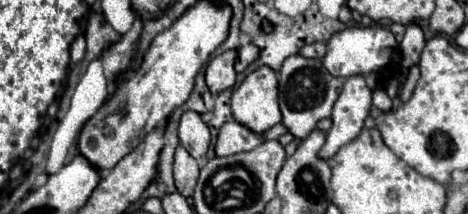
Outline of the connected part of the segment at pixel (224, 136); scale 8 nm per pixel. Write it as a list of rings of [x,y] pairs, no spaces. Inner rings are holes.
[[[230,120],[220,128],[214,150],[216,150],[216,156],[232,156],[238,152],[248,152],[248,150],[260,146],[264,140],[276,140],[280,134],[286,134],[286,132],[288,130],[282,124],[276,124],[270,130],[266,130],[264,134],[254,134],[244,124]]]

